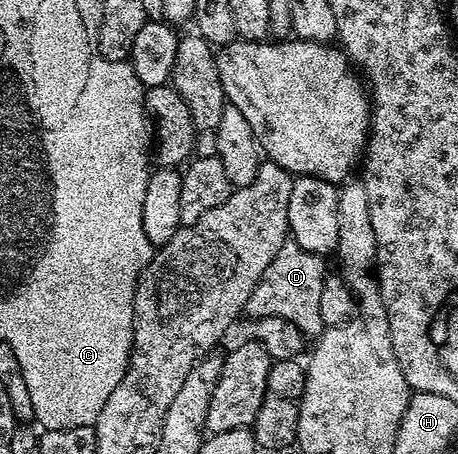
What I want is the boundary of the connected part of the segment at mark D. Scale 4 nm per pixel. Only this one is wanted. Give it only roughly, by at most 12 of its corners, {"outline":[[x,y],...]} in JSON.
{"outline":[[287,241],[259,277],[261,314],[317,337],[327,260]]}

